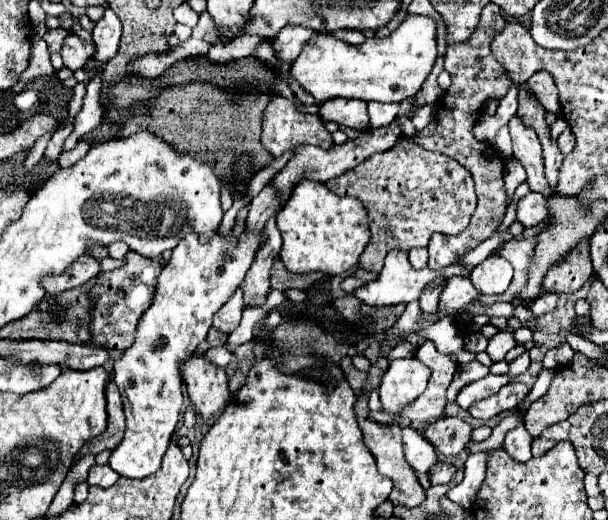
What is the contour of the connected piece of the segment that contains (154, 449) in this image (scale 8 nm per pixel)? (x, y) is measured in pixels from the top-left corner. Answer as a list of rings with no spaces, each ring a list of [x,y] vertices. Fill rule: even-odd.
[[[245,227],[239,235],[233,229],[227,235],[217,231],[207,243],[201,243],[197,233],[187,233],[173,249],[171,261],[159,275],[155,299],[141,315],[133,345],[113,365],[113,381],[123,399],[127,427],[123,441],[111,451],[107,465],[119,475],[143,479],[161,467],[183,407],[179,361],[187,359],[205,341],[213,315],[241,285],[263,243],[263,231],[249,231]]]

